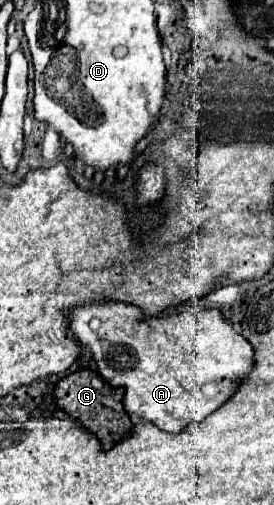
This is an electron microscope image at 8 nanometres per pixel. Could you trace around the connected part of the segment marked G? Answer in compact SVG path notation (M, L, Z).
M78 370L68 374L66 378L62 378L56 388L54 388L54 396L58 406L72 418L76 418L80 424L84 424L88 430L92 430L104 448L110 448L114 442L118 442L118 438L126 436L132 428L130 416L126 414L124 406L122 406L122 394L116 394L116 390L94 370Z

